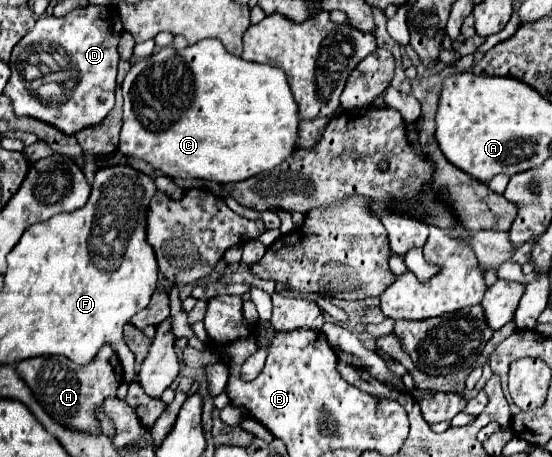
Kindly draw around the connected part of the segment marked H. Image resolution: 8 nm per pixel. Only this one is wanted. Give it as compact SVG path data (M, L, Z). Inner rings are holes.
M102 346L94 360L86 366L78 366L64 356L40 356L22 360L20 364L16 364L16 370L30 386L42 408L56 422L66 428L90 434L100 434L94 410L100 408L106 398L114 398L116 388L122 384L122 366L110 346Z

